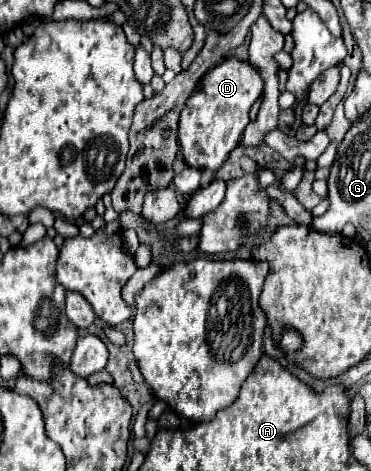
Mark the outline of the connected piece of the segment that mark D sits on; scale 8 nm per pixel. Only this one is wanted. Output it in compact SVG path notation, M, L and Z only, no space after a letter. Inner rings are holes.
M227 57L203 75L179 119L179 145L189 167L201 171L217 171L229 153L239 145L245 127L249 125L249 111L263 95L263 77L249 61Z

